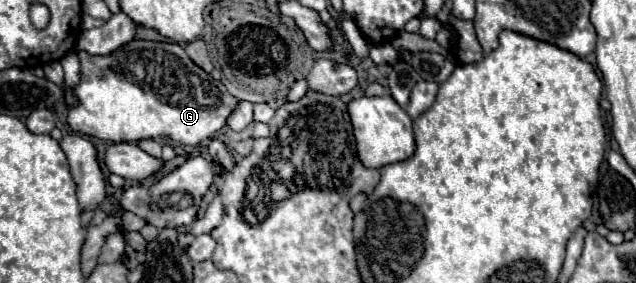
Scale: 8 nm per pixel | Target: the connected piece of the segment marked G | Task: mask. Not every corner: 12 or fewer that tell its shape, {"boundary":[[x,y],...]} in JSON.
{"boundary":[[175,42],[79,52],[75,132],[213,138],[237,98]]}

